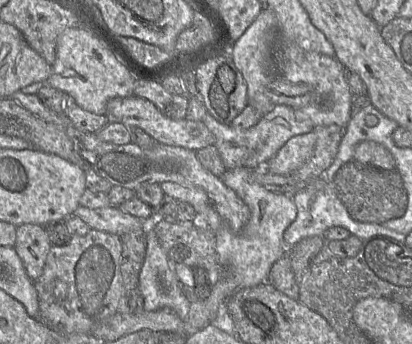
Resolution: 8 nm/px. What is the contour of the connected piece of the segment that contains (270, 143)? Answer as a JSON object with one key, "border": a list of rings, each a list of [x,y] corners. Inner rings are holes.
{"border":[[[284,104],[275,105],[256,125],[245,130],[237,130],[232,125],[219,123],[207,110],[203,117],[203,123],[215,138],[214,146],[217,148],[226,170],[237,167],[267,169],[267,163],[290,138],[307,134],[314,129],[310,120],[297,120],[294,109]]]}

